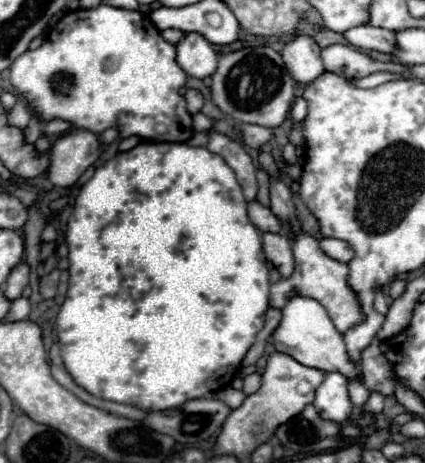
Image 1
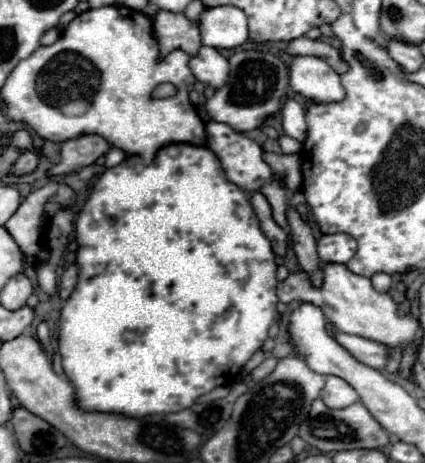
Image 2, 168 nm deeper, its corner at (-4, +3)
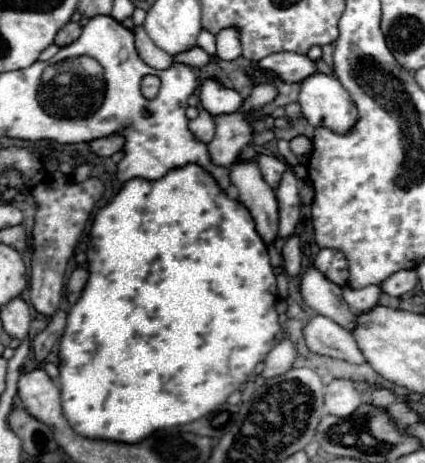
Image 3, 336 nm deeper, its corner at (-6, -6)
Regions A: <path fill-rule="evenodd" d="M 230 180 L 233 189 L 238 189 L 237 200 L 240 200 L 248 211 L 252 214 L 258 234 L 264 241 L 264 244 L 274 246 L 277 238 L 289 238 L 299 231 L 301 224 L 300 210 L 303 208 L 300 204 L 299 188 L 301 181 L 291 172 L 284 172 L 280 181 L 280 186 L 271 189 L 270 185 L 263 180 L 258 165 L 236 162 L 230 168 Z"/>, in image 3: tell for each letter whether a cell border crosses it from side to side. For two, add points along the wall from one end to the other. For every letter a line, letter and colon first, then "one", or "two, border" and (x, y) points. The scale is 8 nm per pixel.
A: two, border (275, 189), (274, 193), (278, 211), (278, 237)

